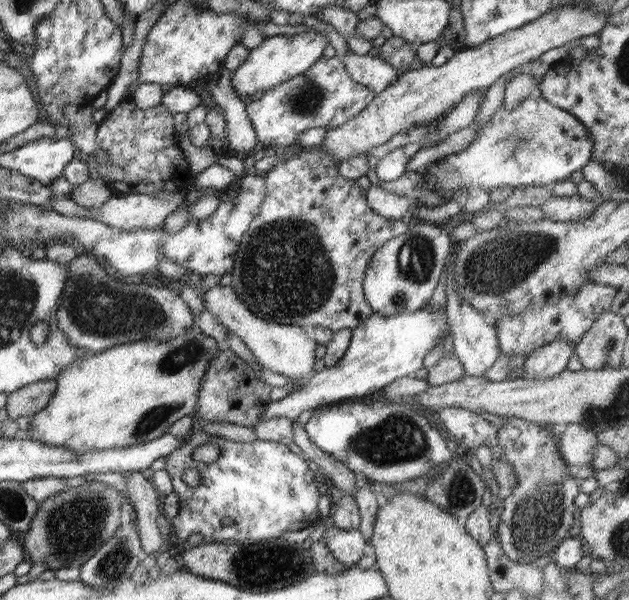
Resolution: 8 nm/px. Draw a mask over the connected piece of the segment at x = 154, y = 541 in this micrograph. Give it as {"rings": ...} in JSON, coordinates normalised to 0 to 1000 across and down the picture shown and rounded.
{"rings":[[[226,785],[197,788],[200,807],[192,812],[205,838],[215,848],[213,872],[221,890],[229,927],[251,925],[264,902],[248,875],[248,862],[256,857],[256,830],[245,805]]]}

